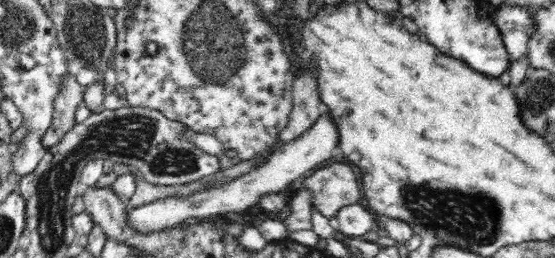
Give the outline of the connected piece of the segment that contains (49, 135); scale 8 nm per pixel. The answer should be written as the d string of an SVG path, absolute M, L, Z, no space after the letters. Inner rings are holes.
M67 72L63 86L61 86L61 94L55 101L53 122L40 138L40 142L47 149L57 146L59 140L63 140L63 136L76 124L74 121L75 111L82 102L82 90L83 86L79 85L75 81L75 77Z

